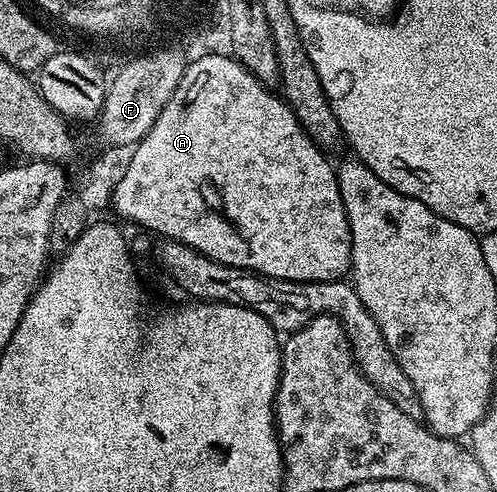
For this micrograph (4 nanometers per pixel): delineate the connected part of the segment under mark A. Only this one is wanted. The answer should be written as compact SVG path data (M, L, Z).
M205 52L197 58L177 79L177 87L167 100L163 112L151 124L144 138L132 147L129 163L125 171L120 172L117 186L113 190L111 207L121 218L130 218L137 226L150 230L162 239L179 241L198 250L219 264L234 266L237 270L253 271L279 280L297 282L335 281L344 279L350 273L353 257L351 256L351 232L347 212L337 183L334 163L325 159L326 151L313 141L312 136L301 127L295 112L280 93L272 94L270 87L261 82L236 57L229 57L218 52Z

